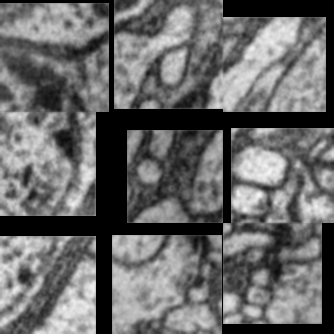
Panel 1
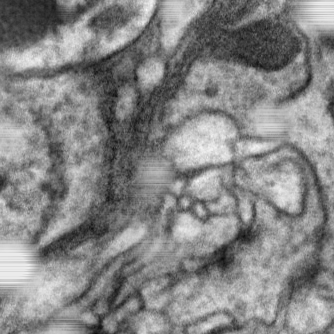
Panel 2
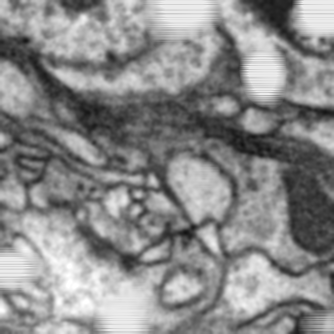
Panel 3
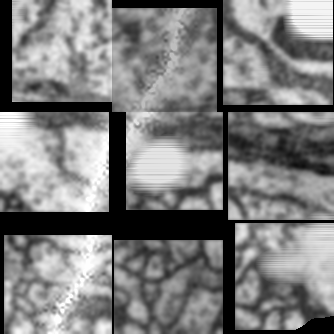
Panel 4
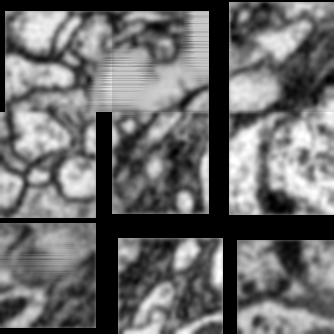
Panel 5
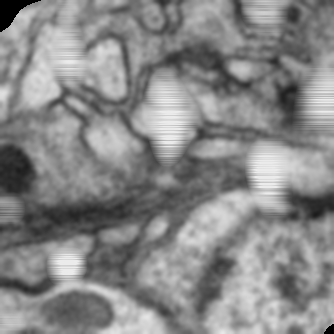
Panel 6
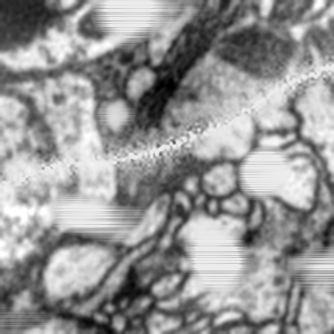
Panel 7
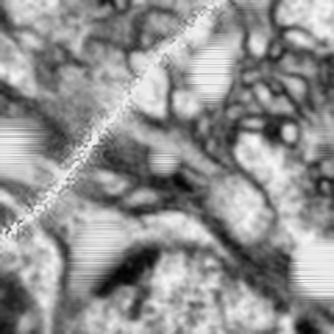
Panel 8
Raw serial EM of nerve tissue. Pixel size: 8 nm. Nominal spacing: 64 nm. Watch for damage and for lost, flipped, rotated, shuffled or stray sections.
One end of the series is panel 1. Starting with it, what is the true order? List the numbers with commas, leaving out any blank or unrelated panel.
1, 4, 8, 5, 6, 7, 2, 3

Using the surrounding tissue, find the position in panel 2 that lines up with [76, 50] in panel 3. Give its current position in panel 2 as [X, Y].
[28, 217]

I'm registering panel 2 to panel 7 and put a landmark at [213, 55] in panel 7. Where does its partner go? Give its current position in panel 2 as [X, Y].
[223, 51]

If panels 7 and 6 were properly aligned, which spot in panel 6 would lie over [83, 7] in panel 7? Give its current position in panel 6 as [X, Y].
[95, 332]

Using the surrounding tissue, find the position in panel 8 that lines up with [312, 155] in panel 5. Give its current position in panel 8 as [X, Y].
[193, 299]

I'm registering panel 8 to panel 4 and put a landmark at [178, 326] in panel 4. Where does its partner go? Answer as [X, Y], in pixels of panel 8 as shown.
[222, 18]

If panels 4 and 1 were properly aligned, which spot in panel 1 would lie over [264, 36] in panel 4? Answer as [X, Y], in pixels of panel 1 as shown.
[97, 35]

